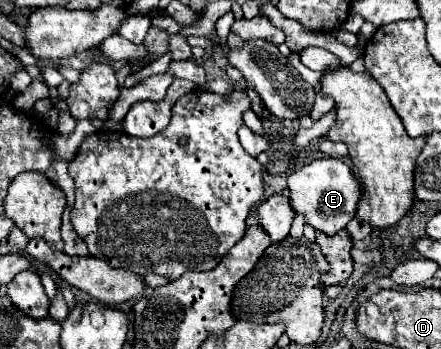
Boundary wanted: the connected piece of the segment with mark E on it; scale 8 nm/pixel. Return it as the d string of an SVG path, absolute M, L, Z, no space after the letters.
M320 158L308 166L292 170L288 176L288 188L292 208L306 216L306 224L326 234L336 234L338 230L346 228L346 224L356 216L362 196L360 178L342 158Z

